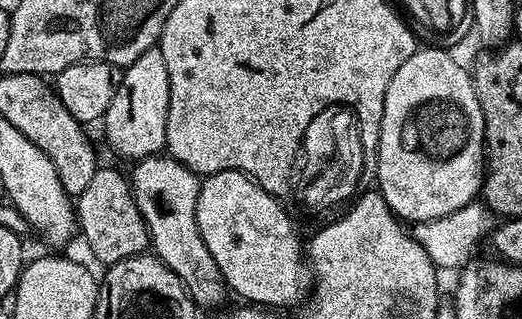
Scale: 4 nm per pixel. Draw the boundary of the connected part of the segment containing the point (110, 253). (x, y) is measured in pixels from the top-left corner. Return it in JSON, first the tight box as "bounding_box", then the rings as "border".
{"bounding_box":[77,168,148,264],"border":[[[100,168],[85,192],[77,196],[77,230],[87,241],[91,254],[102,264],[120,262],[148,249],[147,225],[135,203],[131,183],[119,170]]]}

